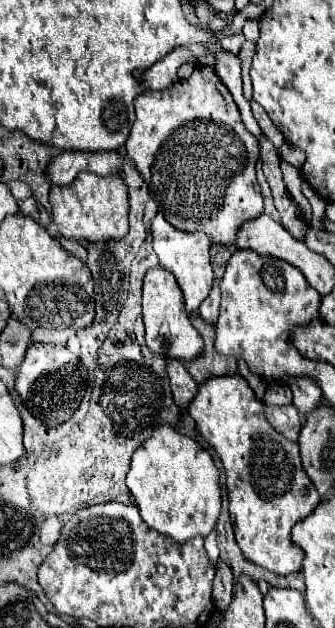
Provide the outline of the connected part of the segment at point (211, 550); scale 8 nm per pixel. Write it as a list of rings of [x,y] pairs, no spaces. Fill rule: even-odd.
[[[215,531],[205,539],[205,551],[211,559],[211,565],[217,565],[219,561],[219,547],[217,547],[217,541],[215,541]]]

